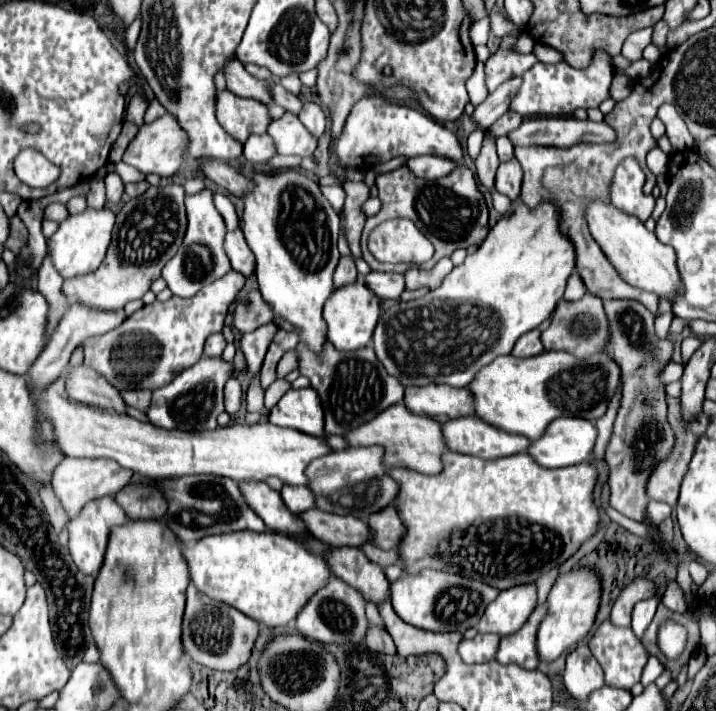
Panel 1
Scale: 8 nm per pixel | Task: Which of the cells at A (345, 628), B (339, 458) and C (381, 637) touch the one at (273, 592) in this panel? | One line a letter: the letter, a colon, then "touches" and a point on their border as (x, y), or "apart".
A: touches (310, 598)
B: apart
C: apart

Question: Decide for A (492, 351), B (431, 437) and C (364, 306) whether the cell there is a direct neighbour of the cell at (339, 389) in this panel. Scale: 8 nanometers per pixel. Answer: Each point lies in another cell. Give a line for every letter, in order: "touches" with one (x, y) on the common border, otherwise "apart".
A: touches (385, 369)
B: touches (373, 418)
C: touches (348, 350)

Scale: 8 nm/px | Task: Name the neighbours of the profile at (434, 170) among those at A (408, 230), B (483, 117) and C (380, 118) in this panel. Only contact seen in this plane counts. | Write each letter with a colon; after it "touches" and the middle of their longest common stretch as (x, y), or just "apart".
A: apart
B: apart
C: touches (435, 154)

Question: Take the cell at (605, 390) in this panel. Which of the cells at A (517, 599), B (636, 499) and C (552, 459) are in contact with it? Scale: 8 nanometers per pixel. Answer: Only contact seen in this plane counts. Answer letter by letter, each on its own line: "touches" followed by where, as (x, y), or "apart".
A: apart
B: touches (616, 363)
C: touches (558, 418)

